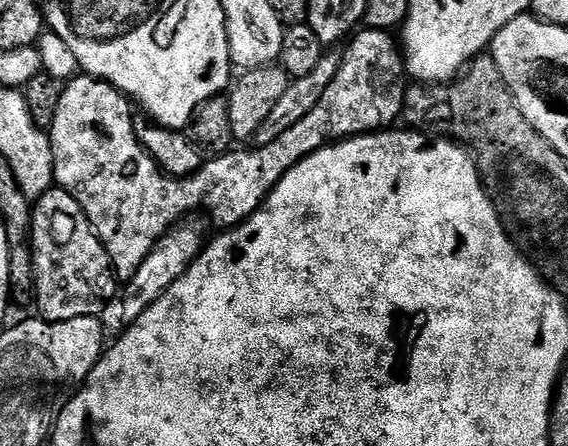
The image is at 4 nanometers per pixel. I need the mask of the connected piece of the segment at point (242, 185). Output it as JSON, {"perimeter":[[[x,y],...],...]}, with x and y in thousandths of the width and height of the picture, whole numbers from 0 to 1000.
{"perimeter":[[[632,63],[614,85],[607,103],[609,121],[600,121],[592,173],[585,177],[585,186],[577,186],[570,213],[563,213],[563,231],[556,231],[556,240],[549,240],[549,249],[542,249],[535,267],[514,276],[514,285],[507,285],[500,303],[486,303],[479,321],[454,325],[445,330],[447,334],[426,330],[421,343],[407,339],[389,352],[364,359],[350,374],[347,388],[329,397],[299,397],[287,388],[278,368],[250,336],[246,303],[236,289],[239,262],[238,256],[229,256],[232,235],[222,211],[169,173],[132,170],[109,200],[109,220],[99,240],[99,267],[85,291],[100,422],[120,428],[120,437],[127,437],[134,455],[141,455],[148,482],[158,493],[160,509],[190,563],[201,619],[210,632],[225,632],[232,617],[239,617],[239,608],[246,608],[246,590],[261,581],[280,536],[315,502],[326,489],[320,487],[326,478],[363,457],[364,473],[380,493],[393,496],[393,507],[424,504],[461,464],[468,439],[482,426],[486,410],[493,410],[505,383],[537,352],[548,352],[556,336],[570,334],[583,321],[606,316],[611,307],[634,307],[641,298],[685,291],[692,283],[687,278],[706,265],[711,213],[718,197],[710,112],[702,94],[687,83],[692,81],[678,65]]]}

